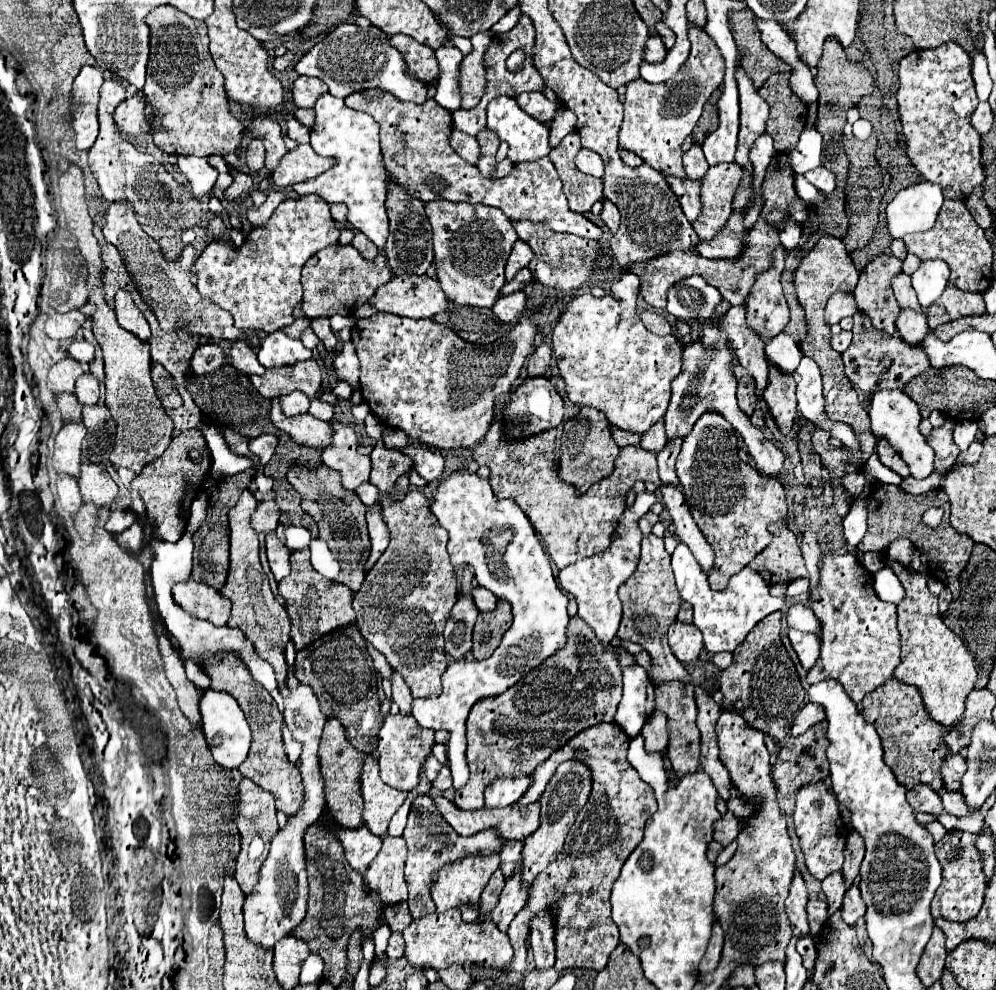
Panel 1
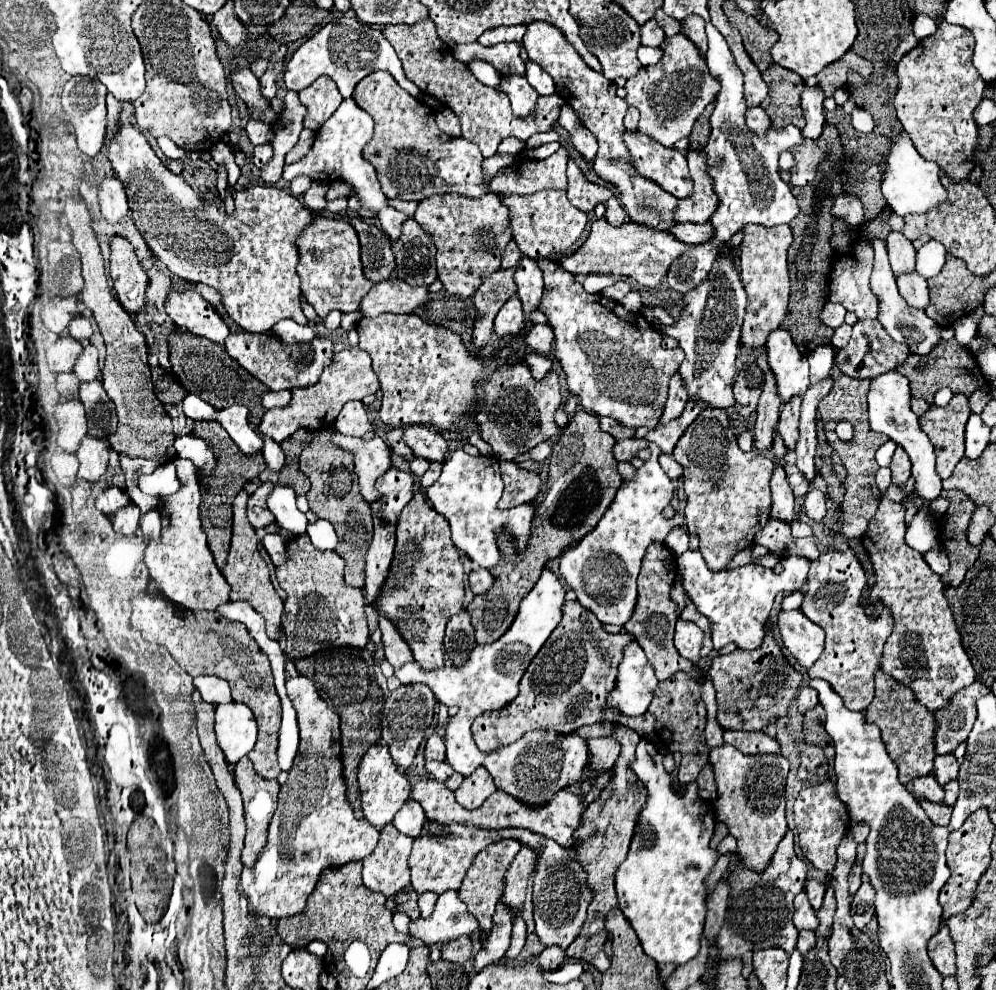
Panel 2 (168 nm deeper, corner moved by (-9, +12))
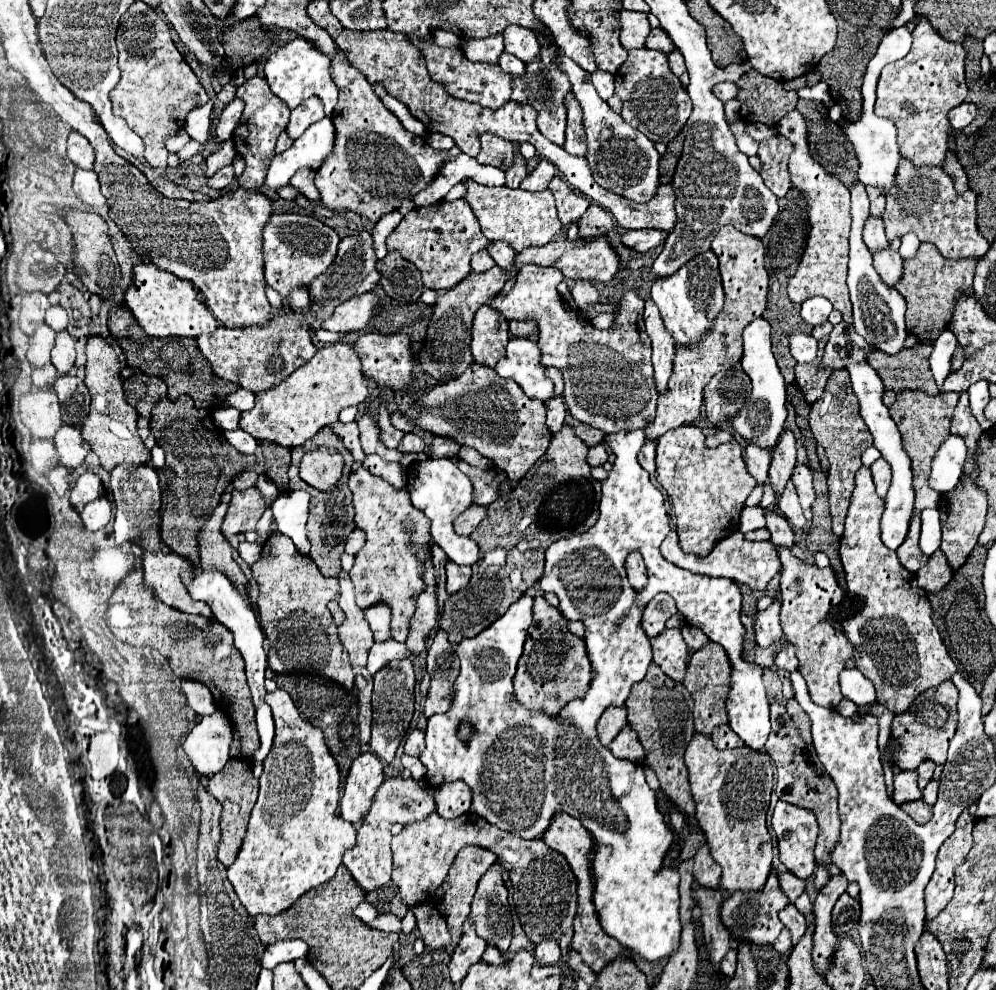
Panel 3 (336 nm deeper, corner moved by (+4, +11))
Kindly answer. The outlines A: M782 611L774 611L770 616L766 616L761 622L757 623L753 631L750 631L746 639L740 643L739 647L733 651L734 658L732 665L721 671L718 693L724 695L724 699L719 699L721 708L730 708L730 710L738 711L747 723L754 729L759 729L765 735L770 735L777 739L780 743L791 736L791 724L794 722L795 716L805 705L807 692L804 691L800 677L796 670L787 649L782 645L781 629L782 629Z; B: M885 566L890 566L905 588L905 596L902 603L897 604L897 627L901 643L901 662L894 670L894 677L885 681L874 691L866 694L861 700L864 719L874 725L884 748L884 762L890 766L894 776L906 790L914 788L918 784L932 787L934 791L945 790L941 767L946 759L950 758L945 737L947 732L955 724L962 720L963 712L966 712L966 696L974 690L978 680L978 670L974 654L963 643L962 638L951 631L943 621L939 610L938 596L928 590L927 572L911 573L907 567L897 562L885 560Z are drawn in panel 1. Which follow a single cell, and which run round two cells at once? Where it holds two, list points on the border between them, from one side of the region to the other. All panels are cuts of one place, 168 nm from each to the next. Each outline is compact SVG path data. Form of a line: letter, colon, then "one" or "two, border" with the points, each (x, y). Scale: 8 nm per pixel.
A: one
B: two, border (894, 677), (907, 684), (912, 684), (919, 691), (929, 716), (949, 729)

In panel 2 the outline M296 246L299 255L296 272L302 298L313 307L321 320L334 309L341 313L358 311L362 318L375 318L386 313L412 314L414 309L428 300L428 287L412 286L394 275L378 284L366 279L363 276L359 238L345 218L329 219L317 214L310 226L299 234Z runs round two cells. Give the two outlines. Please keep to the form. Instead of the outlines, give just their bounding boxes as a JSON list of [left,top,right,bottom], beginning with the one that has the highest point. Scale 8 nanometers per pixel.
[[296,214,373,320],[358,275,428,318]]

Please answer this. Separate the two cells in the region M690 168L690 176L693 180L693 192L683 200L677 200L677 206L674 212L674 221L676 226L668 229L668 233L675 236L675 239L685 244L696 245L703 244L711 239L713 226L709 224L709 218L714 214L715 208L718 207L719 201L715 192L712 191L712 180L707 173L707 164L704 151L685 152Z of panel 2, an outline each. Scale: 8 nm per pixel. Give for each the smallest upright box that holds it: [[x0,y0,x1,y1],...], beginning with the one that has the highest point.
[[674,151,719,223],[668,223,713,247]]

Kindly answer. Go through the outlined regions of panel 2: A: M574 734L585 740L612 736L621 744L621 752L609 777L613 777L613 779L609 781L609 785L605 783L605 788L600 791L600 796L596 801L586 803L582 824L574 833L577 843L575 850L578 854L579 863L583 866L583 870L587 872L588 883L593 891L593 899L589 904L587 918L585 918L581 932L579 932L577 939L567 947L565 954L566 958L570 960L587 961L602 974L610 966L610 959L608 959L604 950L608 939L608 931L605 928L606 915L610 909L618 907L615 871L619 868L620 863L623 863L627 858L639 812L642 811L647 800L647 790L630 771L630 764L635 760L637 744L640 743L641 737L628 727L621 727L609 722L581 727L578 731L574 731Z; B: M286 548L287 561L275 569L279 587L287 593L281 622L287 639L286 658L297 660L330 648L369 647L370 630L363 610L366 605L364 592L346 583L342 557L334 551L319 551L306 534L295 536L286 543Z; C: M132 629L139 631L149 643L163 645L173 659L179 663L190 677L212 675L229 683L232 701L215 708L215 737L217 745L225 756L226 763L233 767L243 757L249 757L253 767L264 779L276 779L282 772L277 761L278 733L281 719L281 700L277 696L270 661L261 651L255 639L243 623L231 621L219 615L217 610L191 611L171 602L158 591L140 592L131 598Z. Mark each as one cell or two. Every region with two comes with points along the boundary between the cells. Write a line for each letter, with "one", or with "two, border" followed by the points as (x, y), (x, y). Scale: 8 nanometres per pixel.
A: one
B: one
C: two, border (232, 701), (242, 702), (252, 712), (256, 722), (257, 733), (255, 742), (246, 756)

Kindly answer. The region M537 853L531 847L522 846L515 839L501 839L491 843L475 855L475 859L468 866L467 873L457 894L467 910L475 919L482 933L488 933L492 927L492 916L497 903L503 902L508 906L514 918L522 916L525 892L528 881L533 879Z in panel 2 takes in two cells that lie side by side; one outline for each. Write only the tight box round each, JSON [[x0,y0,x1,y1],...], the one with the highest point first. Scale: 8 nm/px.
[[457,838,522,934],[500,846,537,918]]

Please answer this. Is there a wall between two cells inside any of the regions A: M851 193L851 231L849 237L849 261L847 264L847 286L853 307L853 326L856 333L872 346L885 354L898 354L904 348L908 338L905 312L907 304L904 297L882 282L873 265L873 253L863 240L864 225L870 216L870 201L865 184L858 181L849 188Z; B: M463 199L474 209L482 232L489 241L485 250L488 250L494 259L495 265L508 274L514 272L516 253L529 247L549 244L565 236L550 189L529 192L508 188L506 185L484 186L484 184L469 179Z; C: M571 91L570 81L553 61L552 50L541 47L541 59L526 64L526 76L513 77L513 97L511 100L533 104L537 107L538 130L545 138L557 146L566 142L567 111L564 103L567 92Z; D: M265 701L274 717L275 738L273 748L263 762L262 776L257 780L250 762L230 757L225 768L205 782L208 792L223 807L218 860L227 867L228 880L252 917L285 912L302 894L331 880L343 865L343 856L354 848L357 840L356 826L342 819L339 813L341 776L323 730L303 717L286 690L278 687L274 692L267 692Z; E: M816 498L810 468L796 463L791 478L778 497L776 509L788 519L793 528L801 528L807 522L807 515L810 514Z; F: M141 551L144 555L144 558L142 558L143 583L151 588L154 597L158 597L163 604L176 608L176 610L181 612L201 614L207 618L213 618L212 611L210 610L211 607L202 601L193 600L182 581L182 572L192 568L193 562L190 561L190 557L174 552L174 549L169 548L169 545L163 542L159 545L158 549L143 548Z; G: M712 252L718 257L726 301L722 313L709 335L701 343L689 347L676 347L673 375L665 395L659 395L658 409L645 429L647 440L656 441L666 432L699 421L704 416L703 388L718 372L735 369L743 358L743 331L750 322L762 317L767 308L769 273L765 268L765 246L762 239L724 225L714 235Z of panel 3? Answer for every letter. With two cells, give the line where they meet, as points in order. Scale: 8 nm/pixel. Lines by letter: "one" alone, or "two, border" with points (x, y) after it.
A: one
B: two, border (489, 243), (506, 242), (517, 252)
C: one
D: two, border (259, 780), (257, 796), (248, 817), (241, 846), (233, 862), (227, 867)
E: two, border (791, 476), (799, 506), (807, 514)
F: one
G: one

